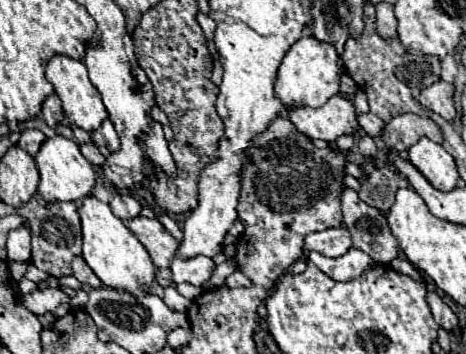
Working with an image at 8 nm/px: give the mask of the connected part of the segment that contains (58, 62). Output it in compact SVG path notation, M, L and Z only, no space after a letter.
M53 56L47 62L45 74L47 74L47 80L55 86L55 94L61 98L65 116L71 122L71 126L77 126L85 132L93 132L103 124L103 120L107 120L107 108L103 106L103 100L101 100L97 88L91 84L91 80L87 76L87 68L81 60L73 60L67 56Z

